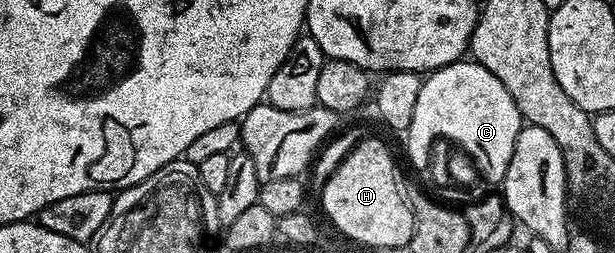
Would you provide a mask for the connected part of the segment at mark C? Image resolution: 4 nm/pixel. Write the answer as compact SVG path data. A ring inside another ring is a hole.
M461 59L441 69L434 69L423 78L418 103L414 107L414 119L410 119L410 127L406 130L406 157L409 162L424 161L424 149L428 149L432 133L448 133L448 137L456 137L456 141L468 145L468 149L476 153L480 169L492 177L492 186L496 187L503 182L506 167L510 167L514 139L518 139L521 124L518 107L500 80L477 61Z

